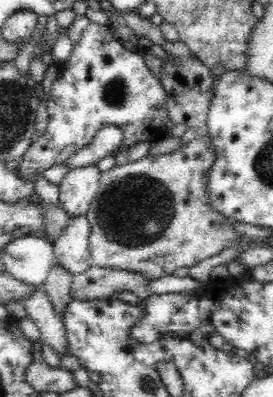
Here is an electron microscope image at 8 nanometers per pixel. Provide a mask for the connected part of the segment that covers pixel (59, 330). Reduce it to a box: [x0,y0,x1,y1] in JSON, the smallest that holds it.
[20,288,67,359]

